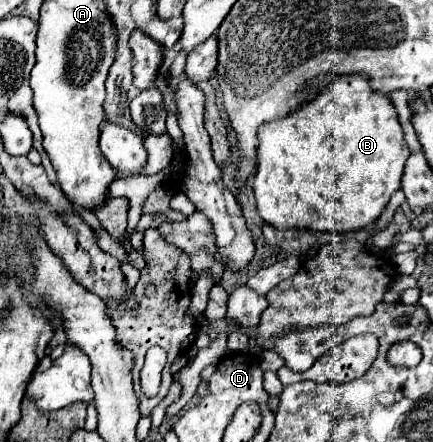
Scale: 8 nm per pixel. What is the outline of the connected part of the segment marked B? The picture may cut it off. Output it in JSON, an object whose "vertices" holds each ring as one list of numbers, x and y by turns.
{"vertices":[[321,76,321,78,315,78,315,86,319,88,319,92,311,100,311,104,301,106,299,110,295,110,293,114,281,118,279,122,265,124,259,130,259,158,257,158,259,166,257,166,255,184,253,184,259,216,269,226,273,226,277,230,303,228,303,230,317,230,317,232,331,232,331,234,345,234,345,232,365,230,369,224,373,224,383,214,383,210,389,204,391,196,401,188,403,166,405,166,405,160,409,158,411,150,407,148,407,144,403,140,403,130,401,130,401,124,397,120,397,112,391,104,389,96,373,94,371,86,369,86,369,82,365,82,365,78,361,78,361,76]]}

